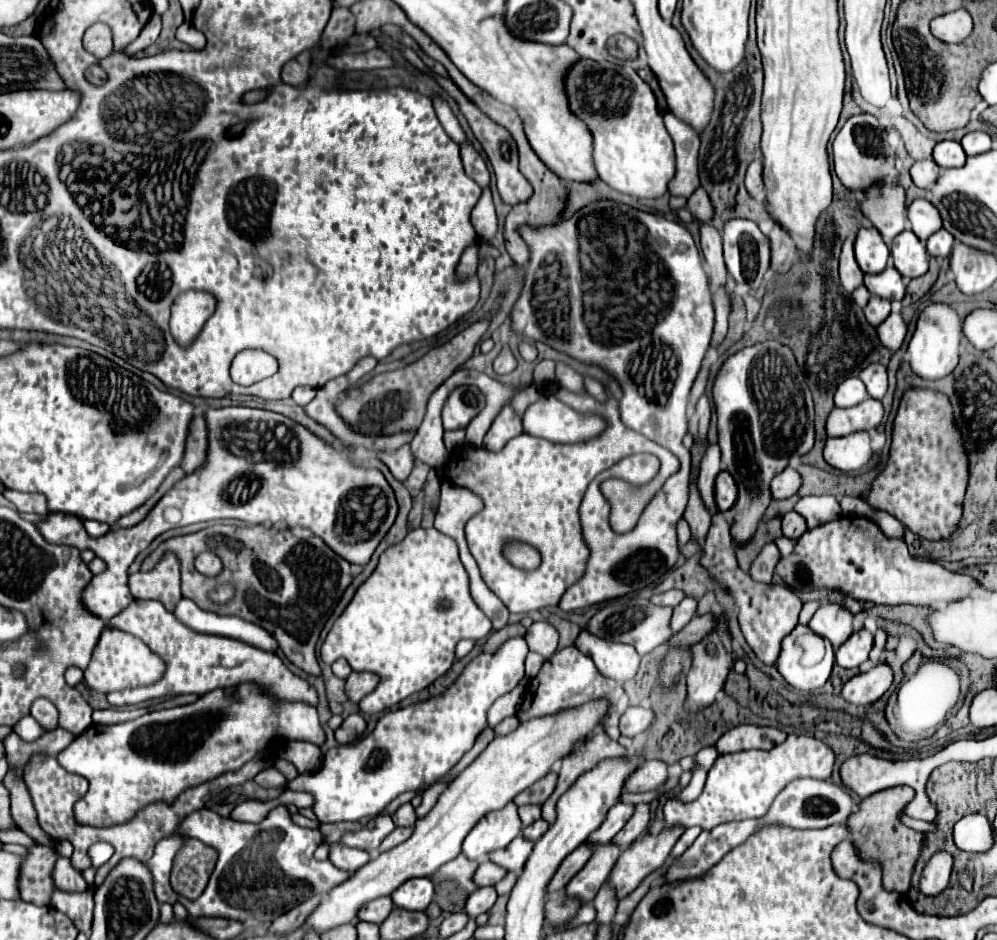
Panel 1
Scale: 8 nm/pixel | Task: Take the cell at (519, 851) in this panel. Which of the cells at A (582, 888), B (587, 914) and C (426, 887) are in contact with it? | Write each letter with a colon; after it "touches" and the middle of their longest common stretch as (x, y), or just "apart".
A: apart
B: apart
C: apart

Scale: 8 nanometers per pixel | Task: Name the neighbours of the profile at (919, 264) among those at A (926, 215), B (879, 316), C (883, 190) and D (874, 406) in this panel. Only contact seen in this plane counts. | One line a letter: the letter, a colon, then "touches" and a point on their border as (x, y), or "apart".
A: touches (916, 235)
B: apart
C: touches (896, 236)
D: apart

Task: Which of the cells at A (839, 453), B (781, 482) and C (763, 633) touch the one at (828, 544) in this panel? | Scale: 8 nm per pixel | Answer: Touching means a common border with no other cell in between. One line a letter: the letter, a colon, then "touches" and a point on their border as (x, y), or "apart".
A: apart
B: apart
C: touches (790, 589)

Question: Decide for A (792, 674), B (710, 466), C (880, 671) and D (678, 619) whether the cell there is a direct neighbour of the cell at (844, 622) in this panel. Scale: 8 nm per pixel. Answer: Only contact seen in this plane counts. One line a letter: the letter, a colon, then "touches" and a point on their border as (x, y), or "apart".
A: touches (821, 636)
B: apart
C: apart
D: apart

